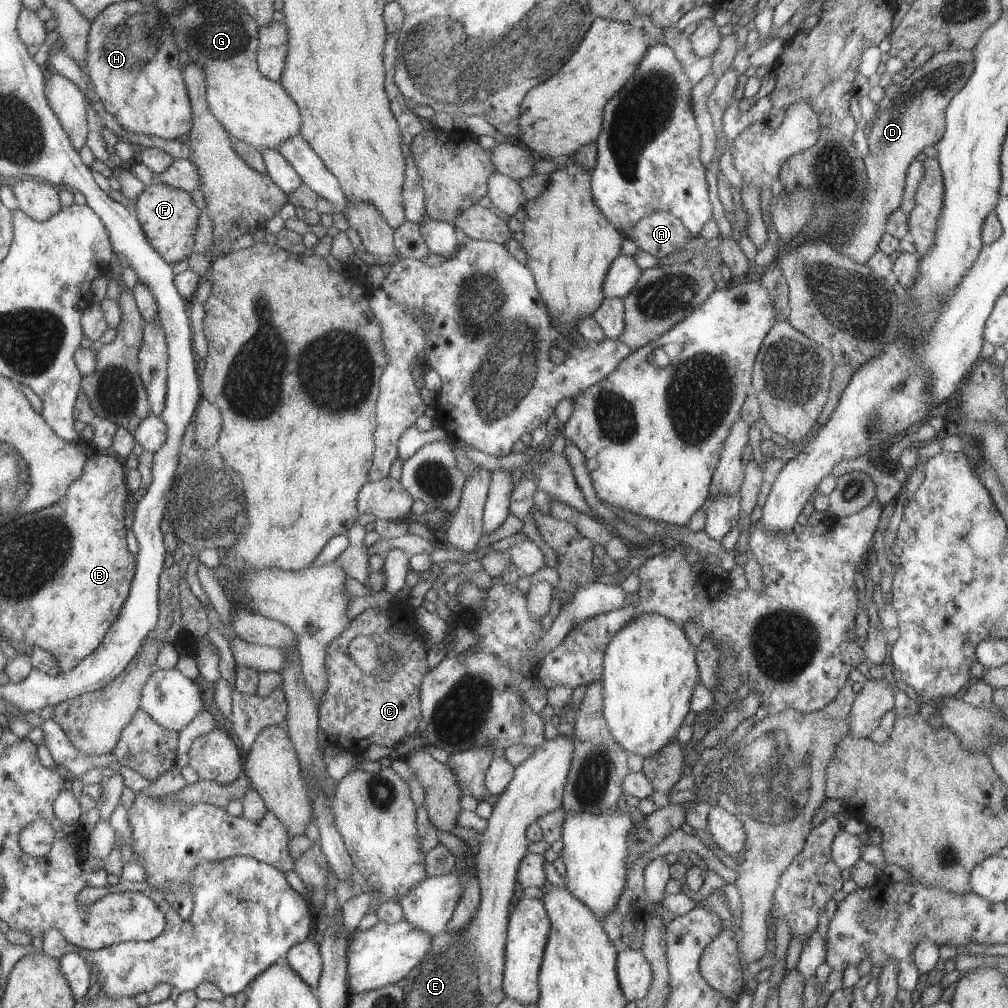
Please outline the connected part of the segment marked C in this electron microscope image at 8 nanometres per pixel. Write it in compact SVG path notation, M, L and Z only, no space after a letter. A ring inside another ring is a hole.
M367 608L359 613L333 642L325 646L327 688L318 701L318 728L326 734L329 745L339 750L353 750L352 744L357 740L367 740L369 744L393 750L405 736L415 732L417 722L421 720L419 684L430 669L424 642L409 630L407 635L400 633L391 625L387 614L375 609ZM359 635L367 635L378 644L387 642L387 646L401 654L401 661L382 664L375 677L363 674L346 651L349 642Z

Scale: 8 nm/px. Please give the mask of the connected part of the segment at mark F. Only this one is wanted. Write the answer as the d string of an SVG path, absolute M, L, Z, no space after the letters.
M151 182L149 185L144 185L144 189L137 195L132 211L149 246L167 264L173 265L186 259L192 252L195 230L197 230L197 208L188 192Z

